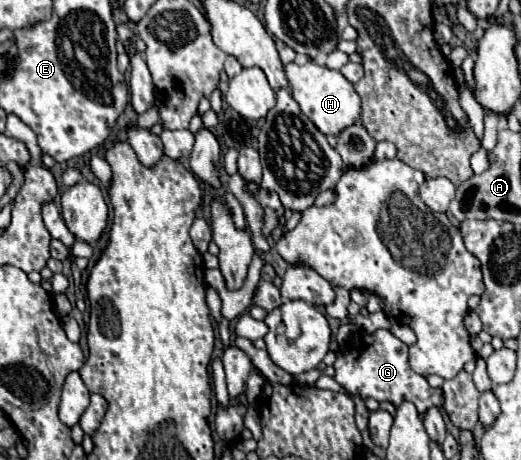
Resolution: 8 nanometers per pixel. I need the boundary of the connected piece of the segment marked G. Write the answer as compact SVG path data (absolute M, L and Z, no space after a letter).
M377 330L373 334L353 334L351 340L339 348L337 360L335 360L335 380L349 392L357 392L361 398L373 396L377 402L389 400L395 406L401 404L401 400L409 400L415 404L419 414L431 406L441 406L443 396L441 390L435 390L427 384L427 380L419 374L415 374L409 368L407 362L407 346L395 338L389 330Z

